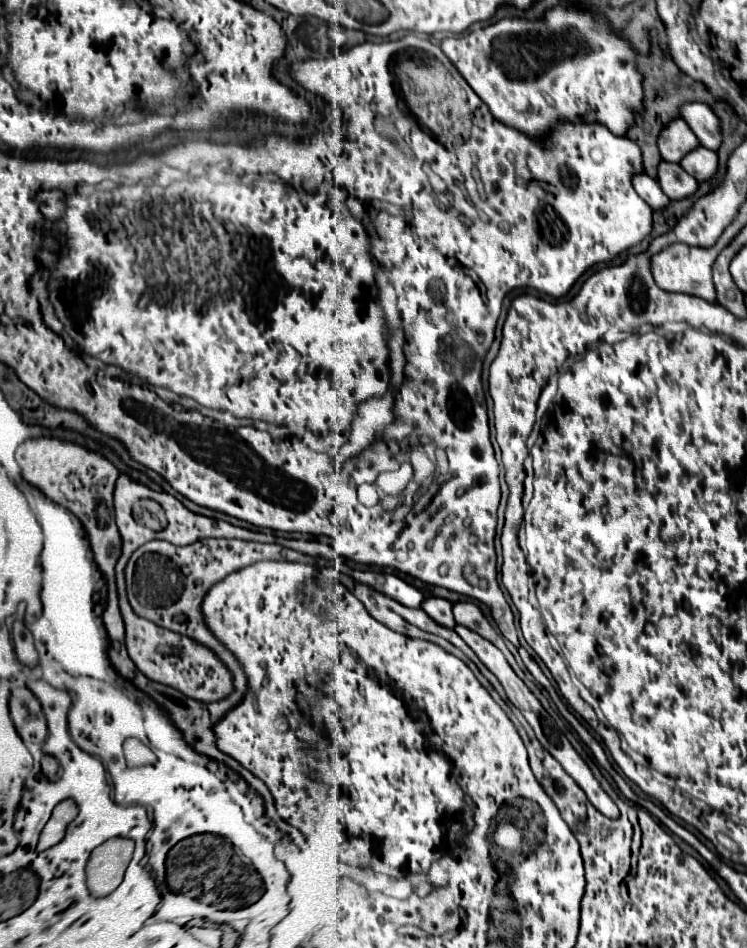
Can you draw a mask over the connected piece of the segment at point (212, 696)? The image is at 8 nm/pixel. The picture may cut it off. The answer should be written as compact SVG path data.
M125 601L125 645L135 667L149 677L151 681L173 687L179 693L185 693L191 699L199 699L203 703L219 701L231 693L231 677L223 663L203 645L197 645L193 639L169 633L165 629L155 627L155 623L141 621L135 613L131 613L129 603Z

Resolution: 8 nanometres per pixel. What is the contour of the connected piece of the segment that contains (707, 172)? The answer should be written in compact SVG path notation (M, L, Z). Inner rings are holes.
M697 147L691 153L687 153L679 165L697 181L707 181L717 171L717 153L705 147Z

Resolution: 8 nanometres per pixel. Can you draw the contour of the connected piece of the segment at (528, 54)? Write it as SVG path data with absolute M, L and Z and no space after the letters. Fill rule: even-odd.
M561 5L561 7L555 7L551 11L547 11L545 19L543 21L527 21L527 19L503 19L503 21L497 21L495 25L491 27L485 27L485 29L479 29L479 31L473 31L469 35L459 35L459 37L445 37L441 41L441 51L449 57L449 61L457 67L457 71L461 73L461 77L471 85L471 89L483 99L483 103L487 103L487 107L491 109L491 113L511 125L511 127L517 127L519 131L531 135L531 137L543 137L547 135L547 131L551 129L551 125L555 121L561 121L561 119L567 119L570 123L579 123L579 121L597 121L603 123L611 133L615 135L623 135L625 129L627 129L627 123L631 125L633 123L633 113L639 113L643 111L643 77L639 75L639 71L635 71L635 49L631 45L627 45L627 41L623 41L623 37L617 37L611 27L607 27L607 19L603 17L593 17L591 13L587 11L579 11L571 5ZM587 105L594 105L599 111L597 116L589 115L587 111Z

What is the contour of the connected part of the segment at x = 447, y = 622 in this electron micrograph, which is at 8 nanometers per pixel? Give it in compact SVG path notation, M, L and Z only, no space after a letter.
M427 597L421 605L421 609L433 619L437 621L439 625L443 627L449 627L453 629L455 627L455 621L453 621L453 613L451 613L451 603L447 599L441 599L441 597Z

